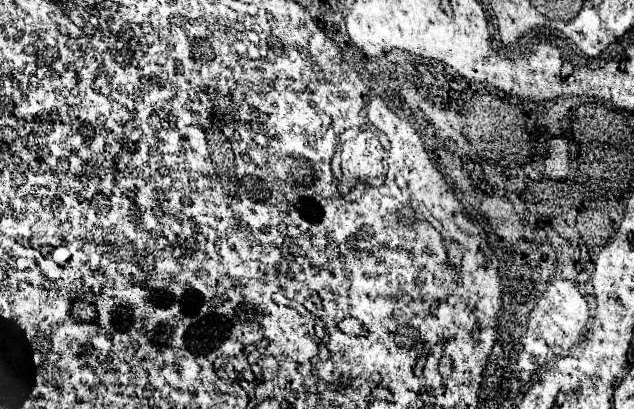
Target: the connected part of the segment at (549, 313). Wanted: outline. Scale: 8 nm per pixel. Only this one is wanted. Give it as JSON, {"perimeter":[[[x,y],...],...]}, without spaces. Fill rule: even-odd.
{"perimeter":[[[552,280],[552,284],[548,284],[548,292],[540,296],[540,308],[532,312],[532,332],[544,336],[544,344],[540,344],[540,356],[544,358],[544,362],[570,354],[570,350],[582,340],[586,332],[588,316],[588,304],[584,294],[580,292],[578,280]]]}

